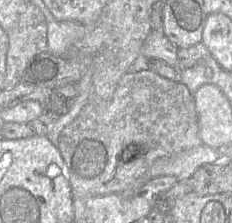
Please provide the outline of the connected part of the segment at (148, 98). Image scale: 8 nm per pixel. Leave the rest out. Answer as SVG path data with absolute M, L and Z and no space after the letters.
M142 70L125 73L110 101L101 104L87 103L77 117L61 131L58 148L66 165L72 197L93 197L138 190L145 183L145 174L157 159L202 144L198 114L193 94L188 87L153 71Z

